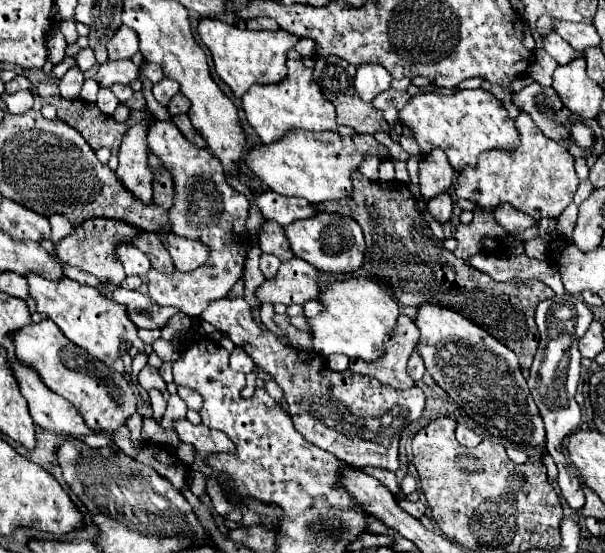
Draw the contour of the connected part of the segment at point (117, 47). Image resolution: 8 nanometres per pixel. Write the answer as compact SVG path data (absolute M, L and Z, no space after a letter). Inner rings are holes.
M120 26L118 32L112 36L112 40L108 42L108 58L112 60L132 58L136 52L138 52L136 32L128 26Z

